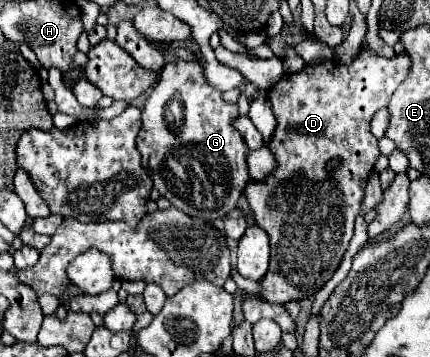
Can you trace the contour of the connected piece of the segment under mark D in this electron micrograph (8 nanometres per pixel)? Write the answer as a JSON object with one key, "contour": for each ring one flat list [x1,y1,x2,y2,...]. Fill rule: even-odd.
{"contour":[[363,49,349,65,339,65,337,61,323,61,323,63,309,63,305,65,301,71,297,73,283,73,283,77,269,89,269,101,271,101,271,107,273,107,273,113,275,113,275,119,277,119,277,127,271,135,271,139,265,143,265,147,275,155,275,169,263,179,263,181,257,181,257,183,247,183,245,187,245,197,247,197,247,203,251,207,251,213,257,221,259,227,263,227,271,239,271,263,269,263,269,271,267,275,261,279,261,291,259,291,259,299,267,301,267,303,289,303,289,301,297,301,297,299,307,299,307,297,313,297,331,277,333,273,337,271,337,267,341,265,341,259,349,247,349,241,351,241,351,235,353,235,353,223,355,223,355,217,359,213,359,203,363,199,363,191,365,191,365,183,367,183,367,177,369,173,373,171,373,163,379,155,379,147,377,147,377,139,371,135,369,131,369,123,371,123,371,117,375,115,375,111,387,107,391,95,395,93,395,89,399,87,399,83,405,79,409,71,409,57,405,53,393,57,393,59,385,59,381,55,377,55,375,51,369,51,369,49],[331,159,339,159,339,167,333,167,329,169,327,163]]}

